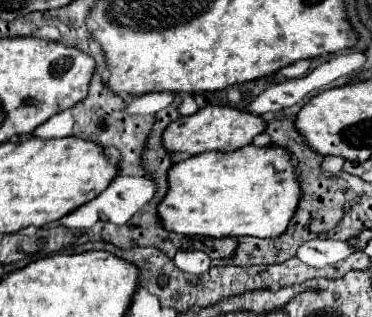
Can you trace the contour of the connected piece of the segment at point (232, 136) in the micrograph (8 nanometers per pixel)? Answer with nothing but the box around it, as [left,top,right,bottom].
[162,105,266,155]

